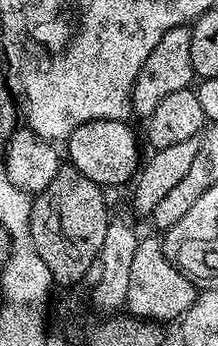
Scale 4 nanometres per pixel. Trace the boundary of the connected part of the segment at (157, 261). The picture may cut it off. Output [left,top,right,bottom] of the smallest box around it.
[126,236,198,321]

